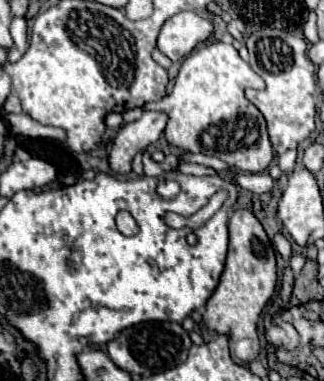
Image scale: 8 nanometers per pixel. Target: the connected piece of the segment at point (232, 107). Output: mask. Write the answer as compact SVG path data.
M212 42L198 46L188 58L184 58L172 92L158 102L144 104L142 110L162 110L168 114L164 136L180 150L216 156L236 170L254 174L266 170L274 158L266 120L244 96L246 88L258 86L264 86L262 78L240 58L232 44Z

